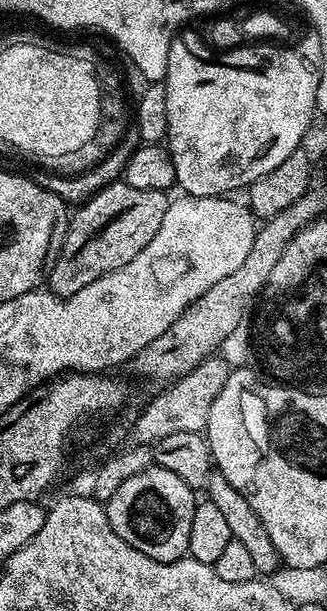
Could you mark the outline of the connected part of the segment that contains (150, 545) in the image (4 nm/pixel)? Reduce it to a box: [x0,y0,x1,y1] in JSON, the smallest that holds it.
[103,466,199,562]

